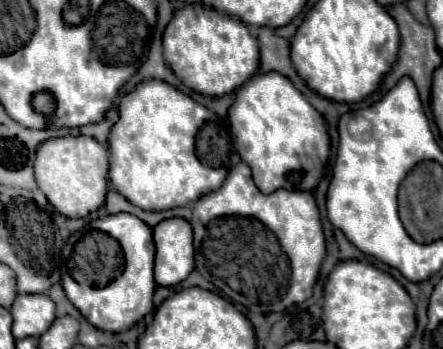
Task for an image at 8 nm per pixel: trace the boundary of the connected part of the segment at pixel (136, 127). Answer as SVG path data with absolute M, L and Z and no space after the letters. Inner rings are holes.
M148 80L138 84L134 92L120 100L118 114L120 120L112 126L108 138L110 182L114 184L114 190L120 192L128 202L148 212L160 212L196 202L204 194L222 186L228 168L232 166L228 156L230 134L222 124L208 124L198 132L202 124L216 120L216 114L206 106L194 102L190 96L182 94L174 86L168 86L166 82ZM224 156L228 160L228 168L216 168L224 166L214 164L224 160ZM198 158L210 164L204 166Z

